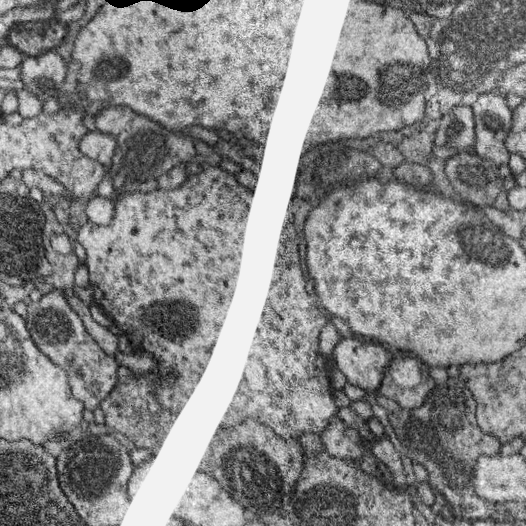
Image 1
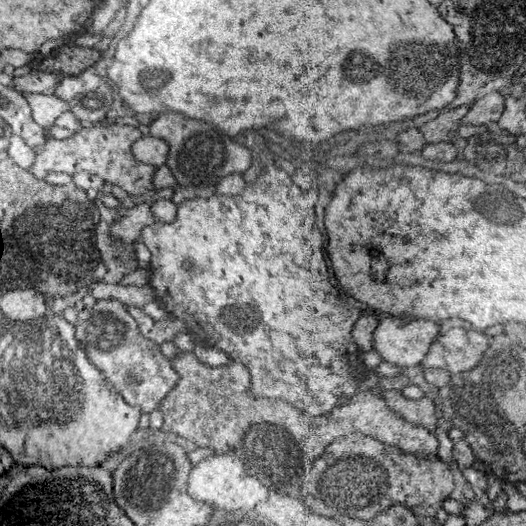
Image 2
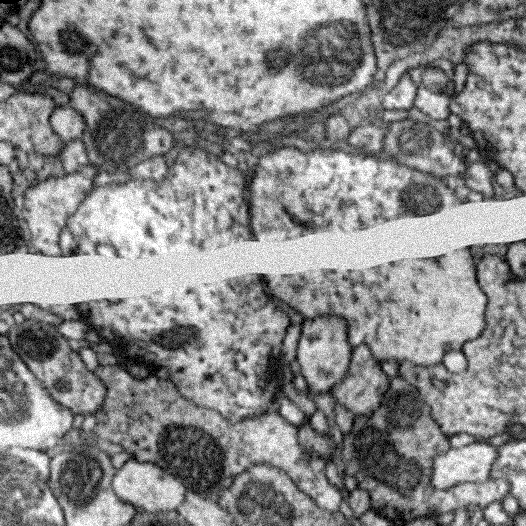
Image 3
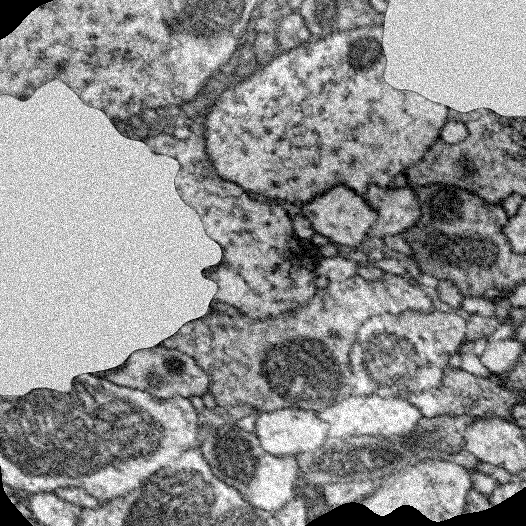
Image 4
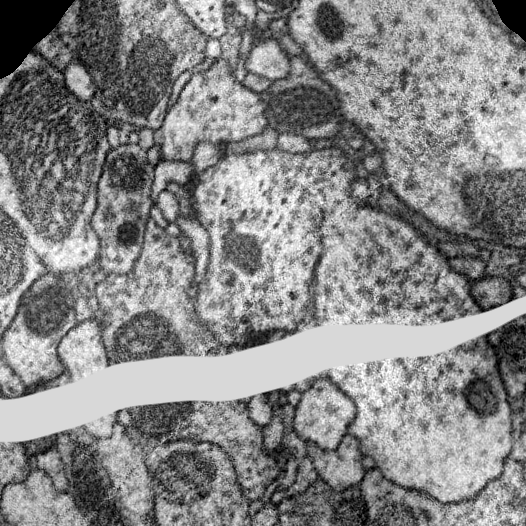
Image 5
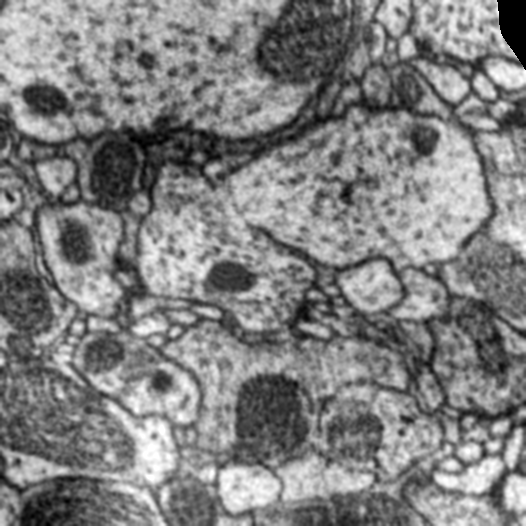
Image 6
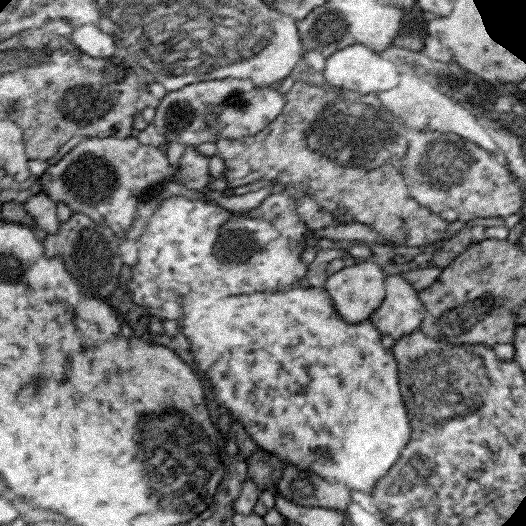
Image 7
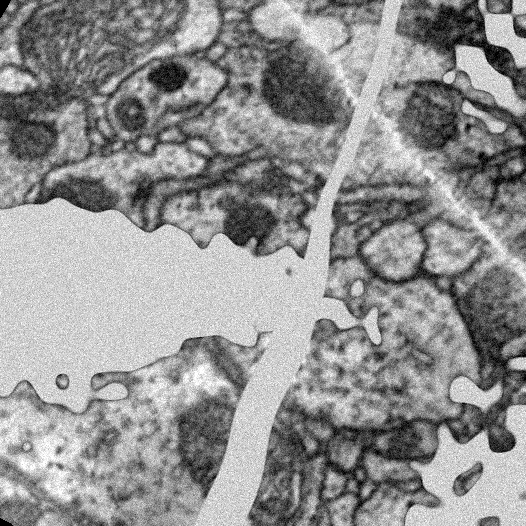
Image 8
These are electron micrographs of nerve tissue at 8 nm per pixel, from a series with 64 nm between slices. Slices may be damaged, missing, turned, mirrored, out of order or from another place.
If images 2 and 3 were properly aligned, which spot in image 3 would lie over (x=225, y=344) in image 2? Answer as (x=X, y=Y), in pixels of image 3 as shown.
(x=148, y=362)

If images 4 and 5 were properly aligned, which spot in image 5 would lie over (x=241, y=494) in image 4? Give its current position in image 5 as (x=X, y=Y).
(x=13, y=317)

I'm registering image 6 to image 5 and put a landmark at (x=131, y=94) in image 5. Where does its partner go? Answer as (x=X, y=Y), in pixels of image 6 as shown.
(x=29, y=323)

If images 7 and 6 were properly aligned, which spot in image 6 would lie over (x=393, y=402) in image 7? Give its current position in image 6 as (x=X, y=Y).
(x=459, y=224)

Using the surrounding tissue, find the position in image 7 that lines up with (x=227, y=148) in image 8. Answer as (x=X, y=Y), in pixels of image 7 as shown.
(x=244, y=180)

